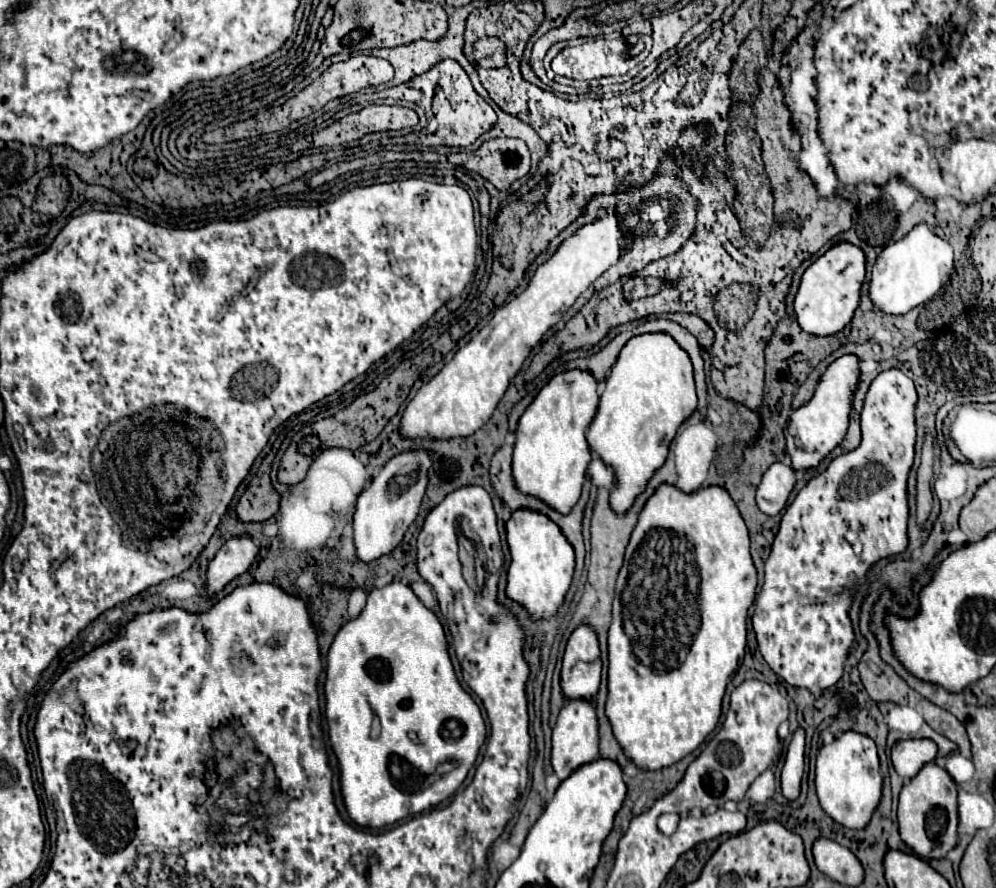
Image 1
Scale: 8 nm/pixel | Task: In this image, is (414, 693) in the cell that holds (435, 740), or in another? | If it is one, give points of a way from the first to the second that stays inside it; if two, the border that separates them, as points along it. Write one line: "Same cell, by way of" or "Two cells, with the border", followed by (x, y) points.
Same cell, by way of (423, 701)

